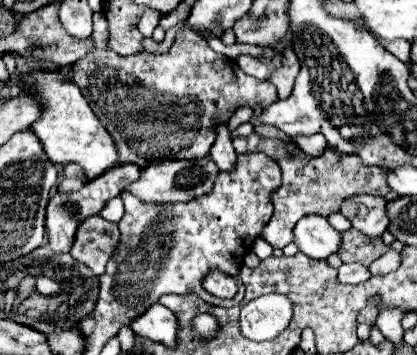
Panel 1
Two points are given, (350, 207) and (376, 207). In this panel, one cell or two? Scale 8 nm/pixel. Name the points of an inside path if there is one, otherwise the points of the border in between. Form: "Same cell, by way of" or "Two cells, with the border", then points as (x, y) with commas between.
Same cell, by way of (354, 199), (372, 203)

